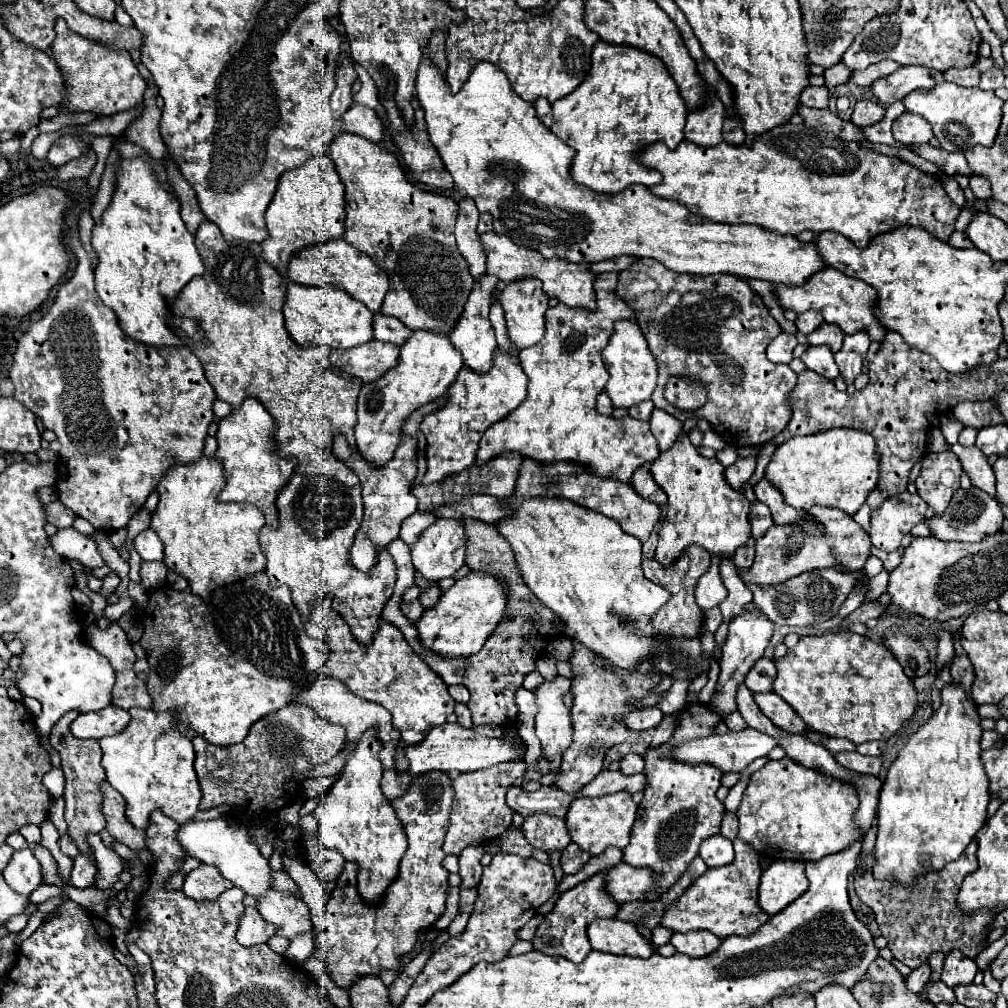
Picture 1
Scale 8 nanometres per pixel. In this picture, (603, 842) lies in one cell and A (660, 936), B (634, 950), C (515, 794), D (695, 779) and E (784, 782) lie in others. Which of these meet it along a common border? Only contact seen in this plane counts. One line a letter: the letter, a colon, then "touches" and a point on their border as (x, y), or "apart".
A: apart
B: apart
C: touches (570, 805)
D: touches (633, 828)
E: apart

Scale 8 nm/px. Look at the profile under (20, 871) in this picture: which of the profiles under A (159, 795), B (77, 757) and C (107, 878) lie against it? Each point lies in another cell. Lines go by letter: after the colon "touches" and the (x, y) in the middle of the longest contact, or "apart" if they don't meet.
A: apart
B: apart
C: apart

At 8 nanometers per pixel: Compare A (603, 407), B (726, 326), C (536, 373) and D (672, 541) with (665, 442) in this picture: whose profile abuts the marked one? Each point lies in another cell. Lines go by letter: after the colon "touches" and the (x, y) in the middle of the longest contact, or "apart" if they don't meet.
A: apart
B: touches (669, 413)
C: touches (654, 437)
D: touches (676, 441)

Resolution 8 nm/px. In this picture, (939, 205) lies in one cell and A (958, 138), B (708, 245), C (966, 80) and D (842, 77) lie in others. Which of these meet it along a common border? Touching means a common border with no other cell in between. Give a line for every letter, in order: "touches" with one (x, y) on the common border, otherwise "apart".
A: apart
B: touches (717, 220)
C: apart
D: apart

